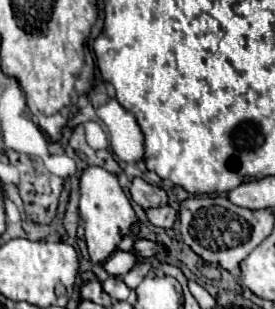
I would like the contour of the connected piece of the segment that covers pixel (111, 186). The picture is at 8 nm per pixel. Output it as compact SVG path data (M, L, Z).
M89 166L81 176L81 202L79 202L81 220L85 224L85 242L89 248L89 258L93 264L103 264L119 246L123 236L131 234L131 226L137 222L137 216L119 186L115 174L99 166Z

